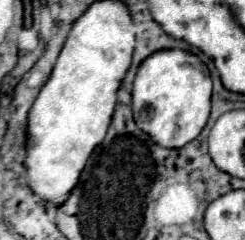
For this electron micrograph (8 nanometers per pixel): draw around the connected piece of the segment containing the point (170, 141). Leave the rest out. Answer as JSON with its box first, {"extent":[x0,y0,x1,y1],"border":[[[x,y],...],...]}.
{"extent":[131,49,211,149],"border":[[[163,49],[149,55],[133,81],[131,91],[133,119],[157,145],[179,149],[193,141],[209,119],[211,109],[211,77],[199,57],[179,51]]]}

